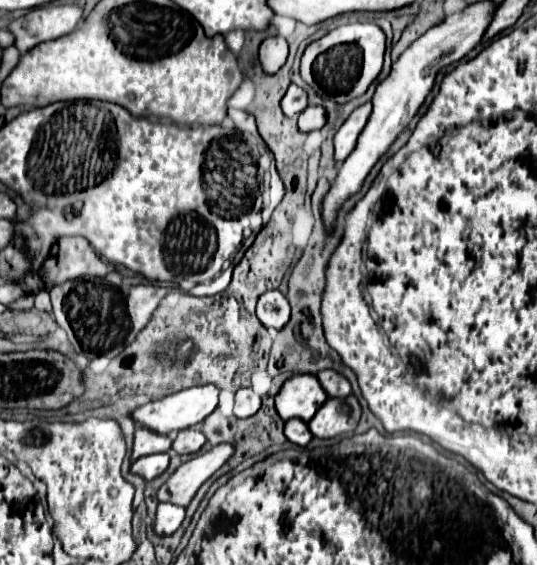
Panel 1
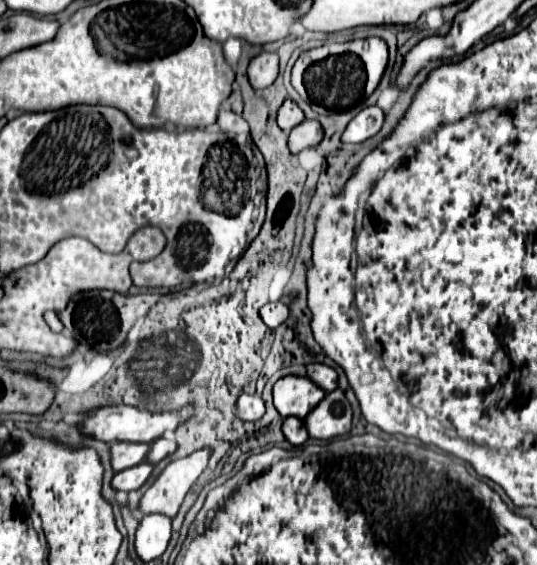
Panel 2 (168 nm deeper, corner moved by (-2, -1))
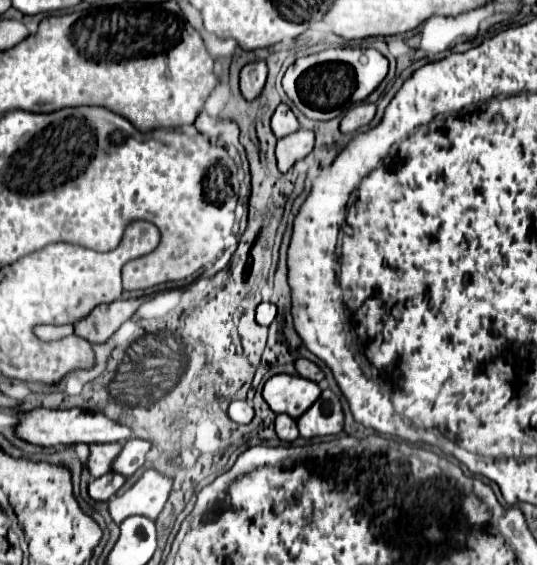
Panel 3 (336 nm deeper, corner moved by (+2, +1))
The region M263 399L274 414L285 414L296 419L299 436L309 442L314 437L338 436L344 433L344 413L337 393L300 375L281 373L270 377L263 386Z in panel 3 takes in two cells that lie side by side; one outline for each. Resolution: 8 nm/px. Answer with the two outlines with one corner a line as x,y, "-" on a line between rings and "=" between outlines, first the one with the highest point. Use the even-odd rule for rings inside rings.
274,375
263,386
263,399
274,414
298,419
317,401
322,385
300,375
=
322,387
317,401
296,419
299,436
310,442
314,437
342,435
344,413
340,403
337,393

